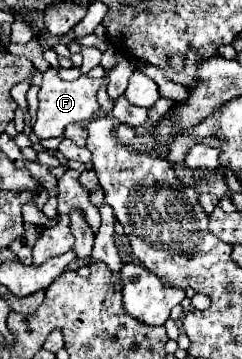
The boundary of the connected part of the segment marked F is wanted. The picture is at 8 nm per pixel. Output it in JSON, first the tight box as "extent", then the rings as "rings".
{"extent":[33,76,103,138],"rings":[[[79,76],[75,82],[57,82],[57,80],[43,82],[39,90],[37,122],[33,126],[35,136],[37,138],[63,136],[65,126],[93,120],[101,108],[97,102],[97,90],[101,88],[101,84],[103,84],[101,78],[89,78],[89,76]]]}

